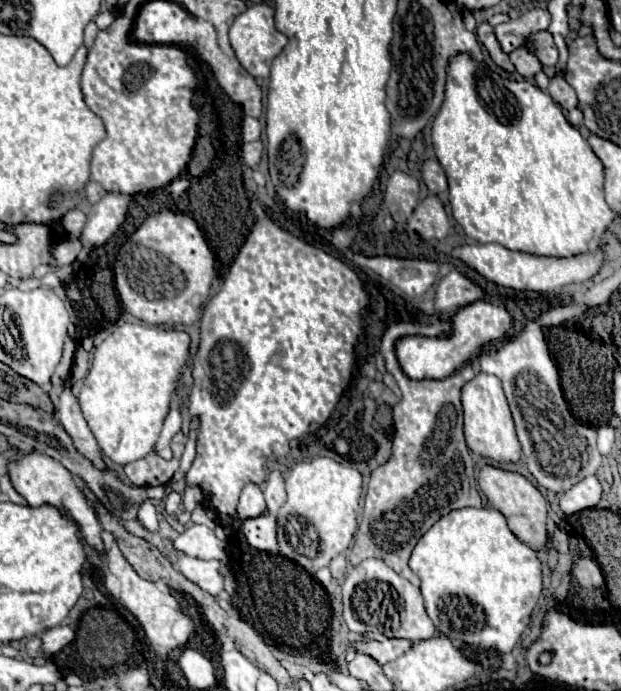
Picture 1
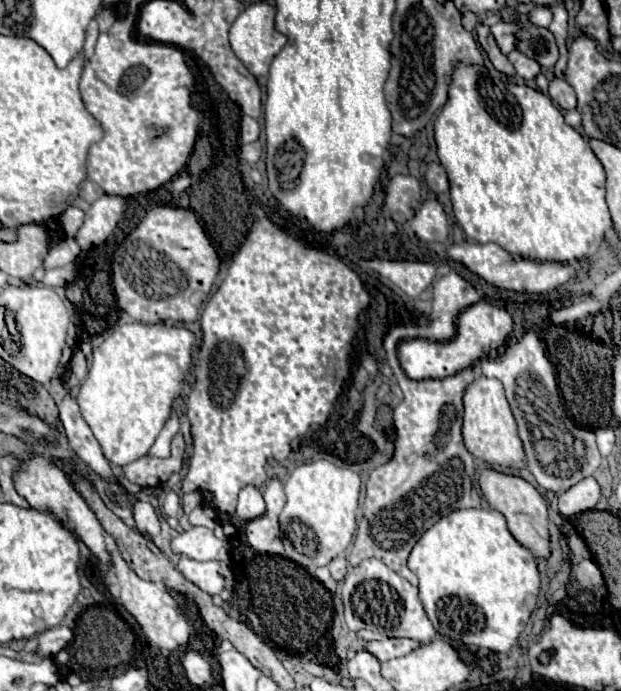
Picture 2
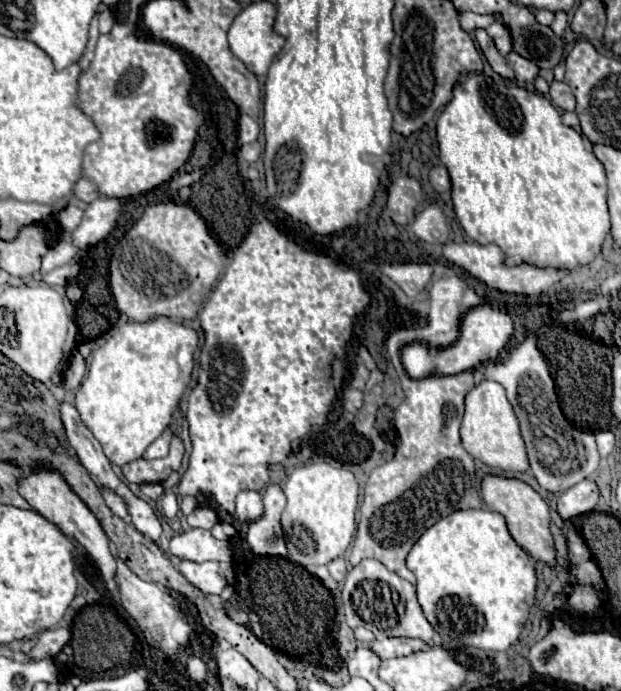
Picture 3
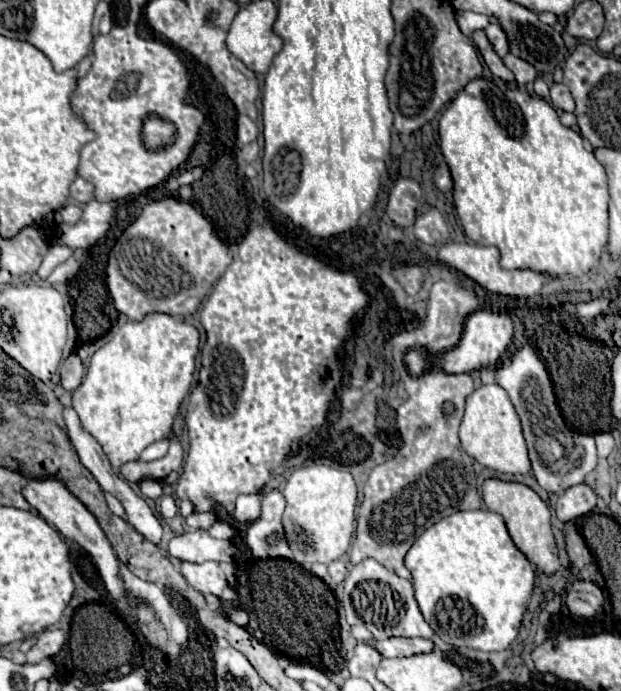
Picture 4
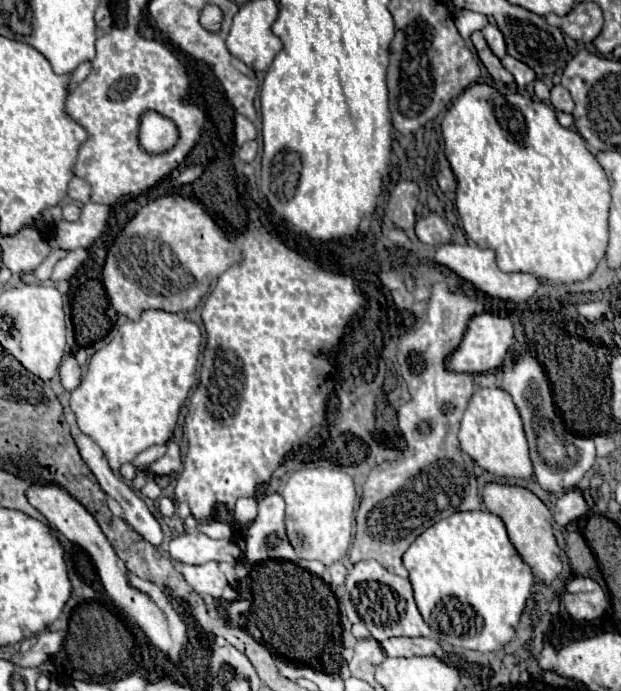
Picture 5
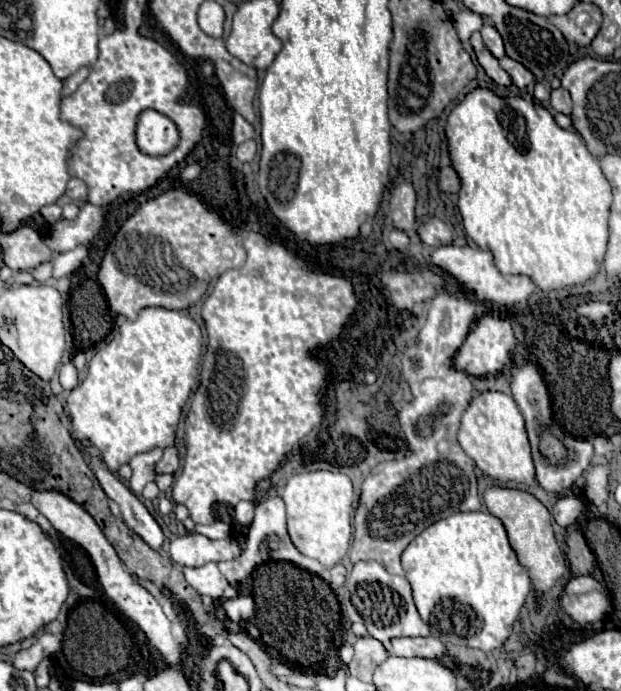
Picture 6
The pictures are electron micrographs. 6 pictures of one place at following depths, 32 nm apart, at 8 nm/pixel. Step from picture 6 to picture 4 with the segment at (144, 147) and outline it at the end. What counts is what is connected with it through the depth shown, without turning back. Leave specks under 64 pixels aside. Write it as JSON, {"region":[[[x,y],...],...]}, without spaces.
{"region":[[[156,114],[146,116],[142,124],[142,142],[148,150],[160,150],[164,146],[170,146],[174,142],[176,128],[172,122],[162,120]]]}

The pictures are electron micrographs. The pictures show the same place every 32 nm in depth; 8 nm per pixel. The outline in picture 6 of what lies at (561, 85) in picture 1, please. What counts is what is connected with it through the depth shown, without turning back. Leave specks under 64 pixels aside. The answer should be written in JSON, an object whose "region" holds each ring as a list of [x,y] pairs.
{"region":[[[556,88],[552,90],[552,96],[550,96],[550,104],[556,112],[562,112],[566,116],[570,116],[572,112],[572,98],[570,98],[570,92],[564,90],[564,88]]]}

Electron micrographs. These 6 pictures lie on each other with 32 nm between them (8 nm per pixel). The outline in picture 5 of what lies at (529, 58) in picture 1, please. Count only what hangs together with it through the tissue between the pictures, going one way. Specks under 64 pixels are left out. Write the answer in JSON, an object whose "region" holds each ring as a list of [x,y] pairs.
{"region":[[[504,56],[500,62],[502,62],[502,66],[514,76],[514,82],[518,84],[518,88],[524,88],[524,86],[528,86],[530,82],[534,82],[536,74],[534,74],[532,68],[528,68],[526,64],[520,64],[520,60],[512,60],[512,56]]]}

